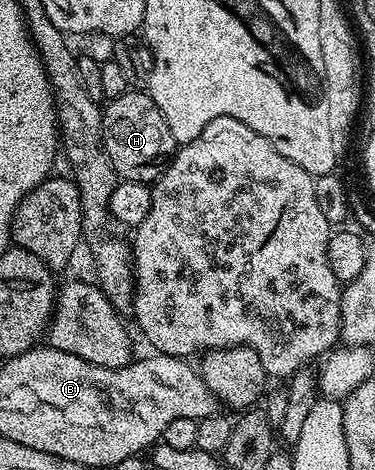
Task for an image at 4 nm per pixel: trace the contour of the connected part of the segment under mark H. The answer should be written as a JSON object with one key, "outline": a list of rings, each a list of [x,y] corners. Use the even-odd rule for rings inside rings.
{"outline":[[[128,91],[110,98],[102,106],[102,112],[104,149],[118,176],[125,181],[156,181],[174,157],[177,143],[150,92]]]}

